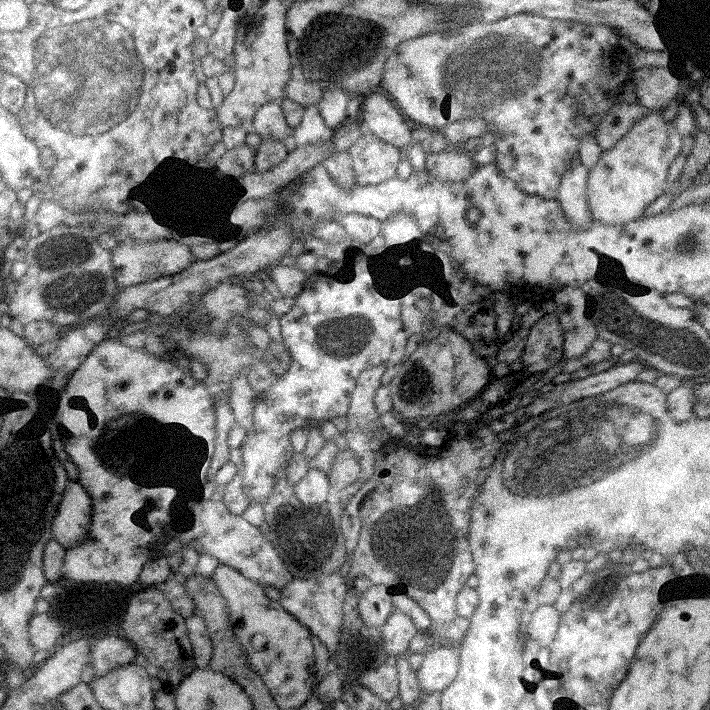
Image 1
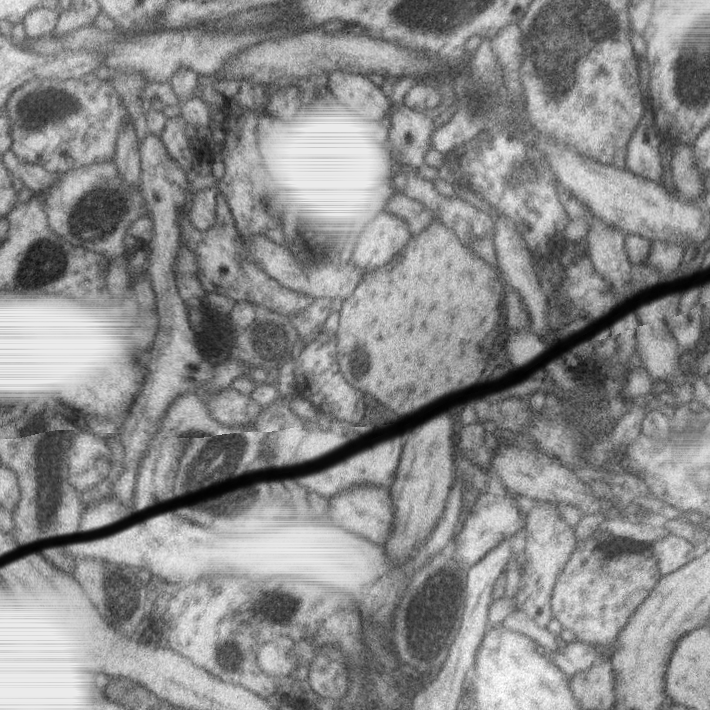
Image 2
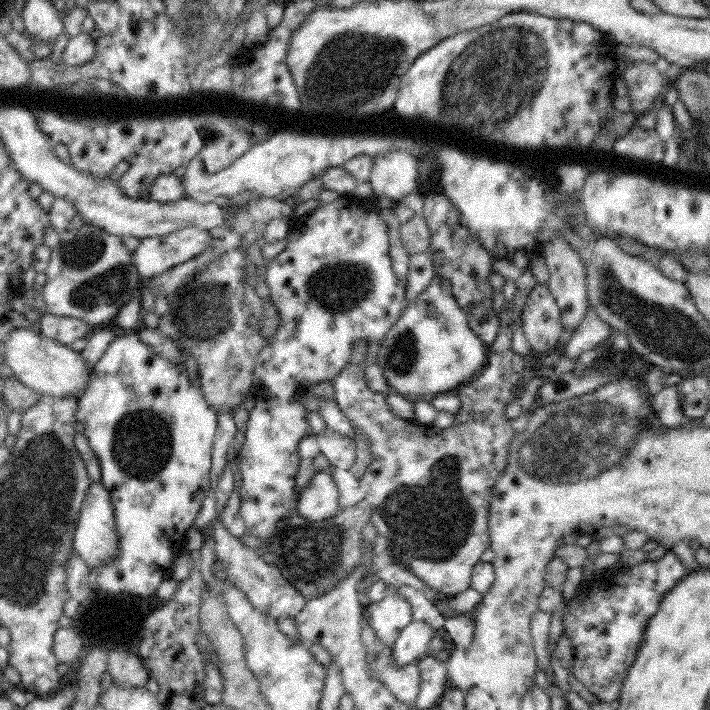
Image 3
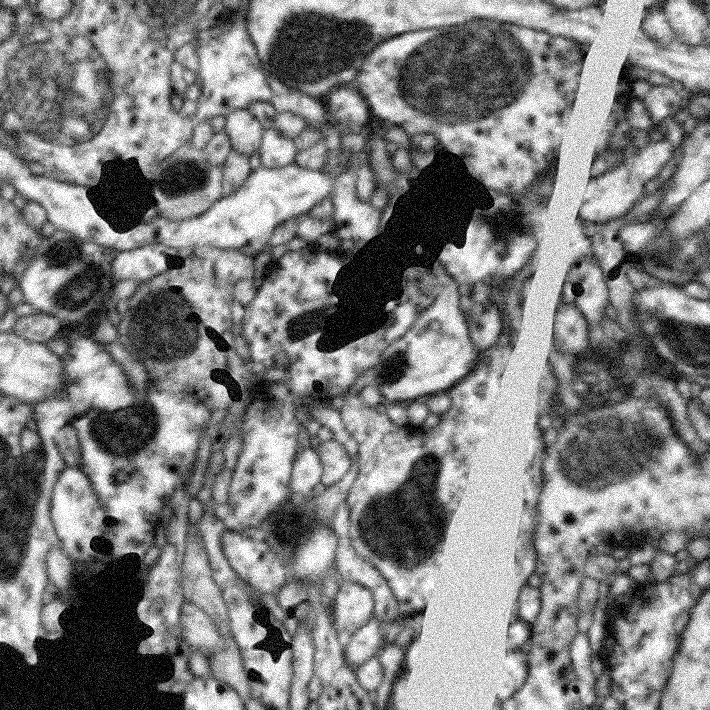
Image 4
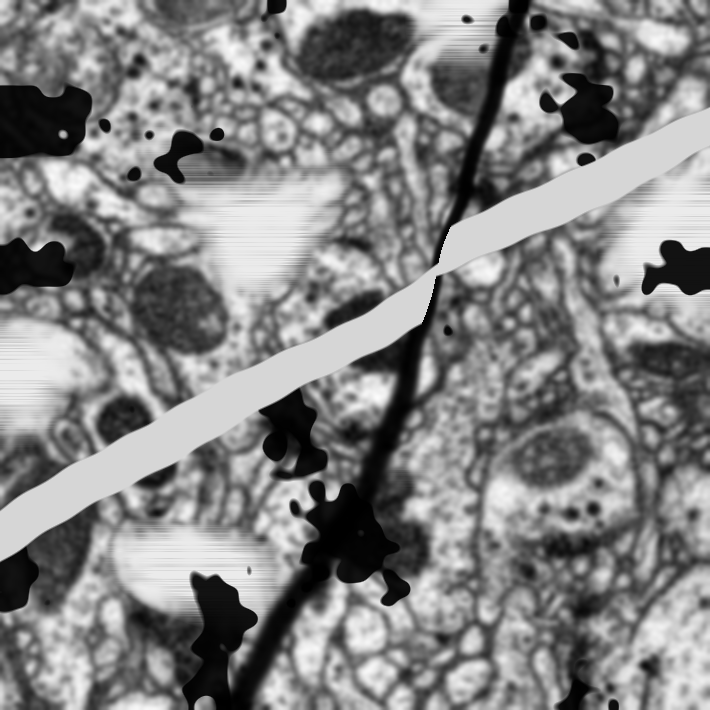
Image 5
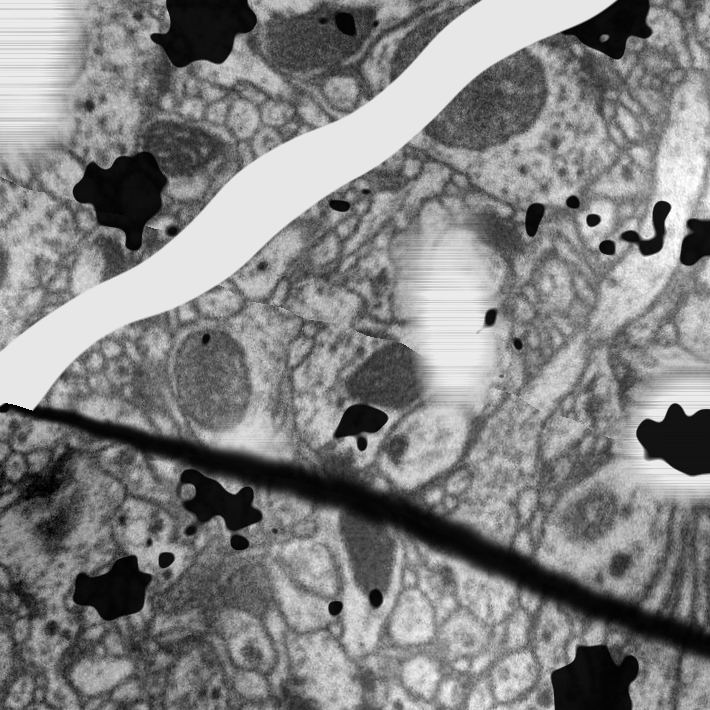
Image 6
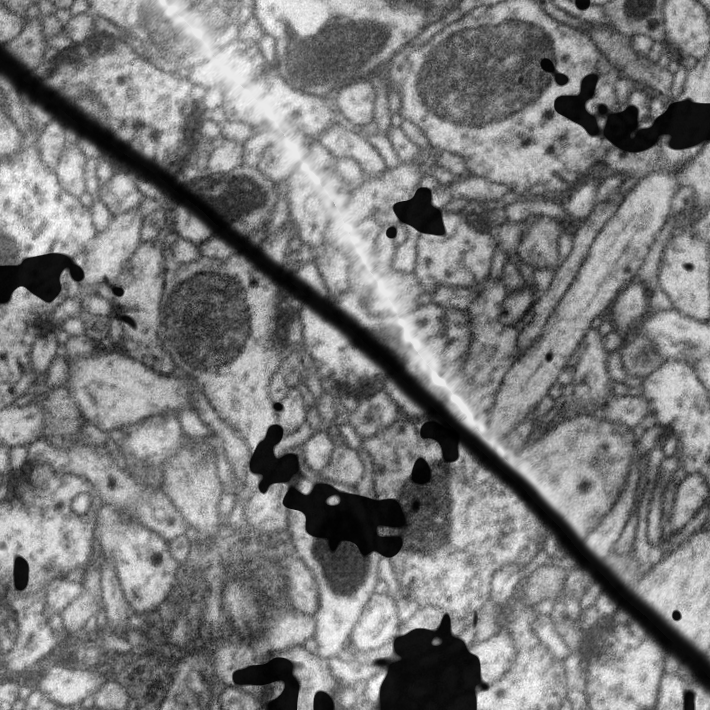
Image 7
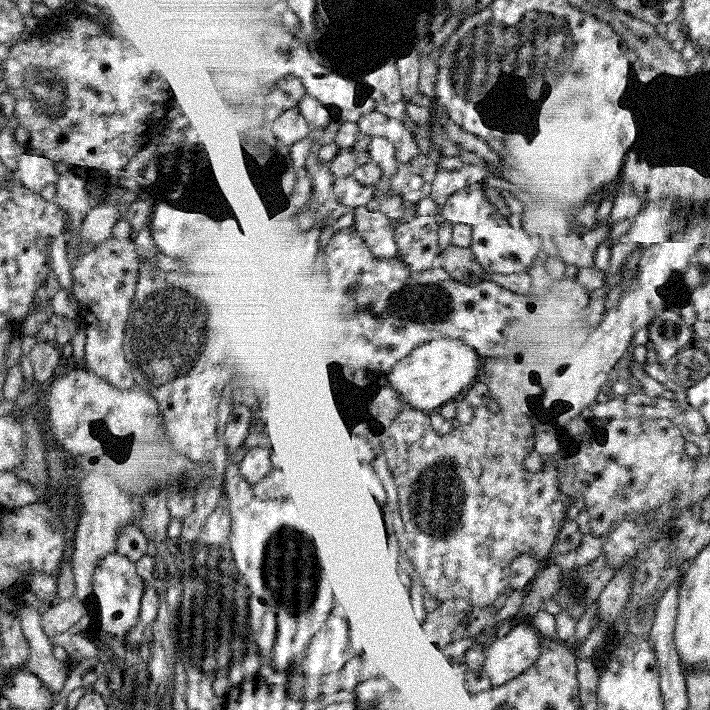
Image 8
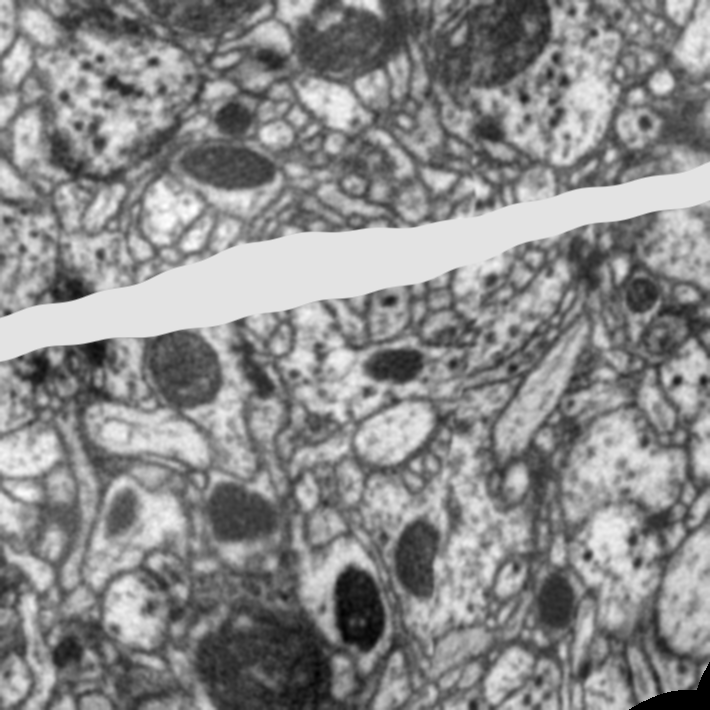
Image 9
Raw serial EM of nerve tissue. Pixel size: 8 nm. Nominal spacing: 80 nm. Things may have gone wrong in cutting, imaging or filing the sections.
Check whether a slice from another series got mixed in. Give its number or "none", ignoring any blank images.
2

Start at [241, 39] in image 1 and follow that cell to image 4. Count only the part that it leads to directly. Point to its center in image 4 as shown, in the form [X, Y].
[229, 74]

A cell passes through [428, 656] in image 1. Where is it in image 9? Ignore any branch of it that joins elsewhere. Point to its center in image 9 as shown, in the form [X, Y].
[515, 665]

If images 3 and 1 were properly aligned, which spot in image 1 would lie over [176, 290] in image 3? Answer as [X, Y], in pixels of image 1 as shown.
[163, 304]

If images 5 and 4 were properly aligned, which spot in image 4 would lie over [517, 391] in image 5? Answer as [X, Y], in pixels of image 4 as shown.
[569, 382]

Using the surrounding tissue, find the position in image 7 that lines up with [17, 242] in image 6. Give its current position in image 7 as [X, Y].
[21, 241]

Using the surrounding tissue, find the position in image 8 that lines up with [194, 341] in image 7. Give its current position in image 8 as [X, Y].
[154, 355]

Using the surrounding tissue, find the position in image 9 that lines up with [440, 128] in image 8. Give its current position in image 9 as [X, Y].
[432, 140]

